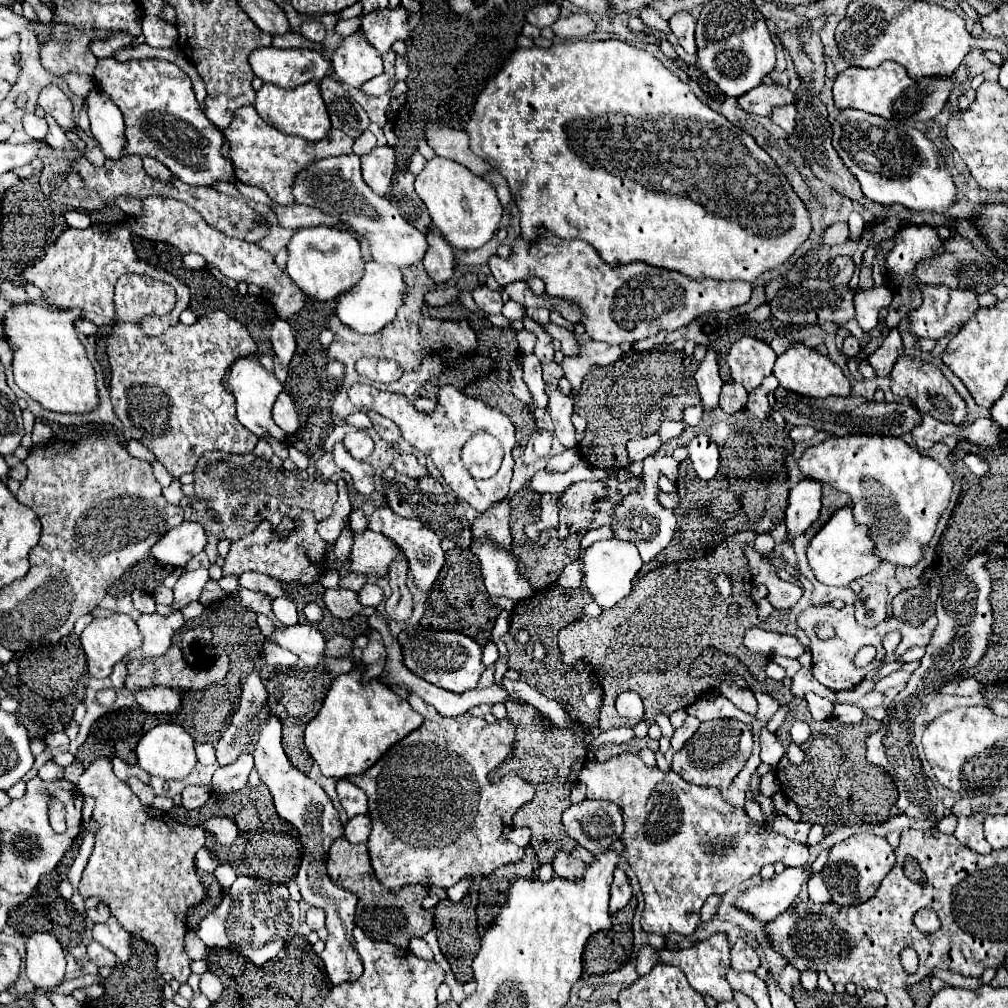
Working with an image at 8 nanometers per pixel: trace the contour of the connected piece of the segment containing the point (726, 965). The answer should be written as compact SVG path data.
M714 933L712 937L708 937L700 943L694 943L692 947L682 949L682 951L662 951L662 949L654 949L648 943L642 945L642 949L638 953L638 963L636 964L638 975L650 973L652 967L658 965L658 963L676 965L678 969L684 971L684 975L688 977L688 983L692 985L694 991L698 991L702 995L710 995L718 1003L734 999L734 989L726 981L726 971L730 969L730 945L728 945L728 937L724 933Z

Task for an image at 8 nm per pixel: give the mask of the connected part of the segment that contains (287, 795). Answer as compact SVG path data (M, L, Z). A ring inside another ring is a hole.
M266 707L270 713L270 721L260 729L260 737L254 751L256 771L260 775L262 785L266 785L272 793L272 799L276 799L276 813L280 817L290 819L288 823L300 831L300 847L304 847L304 853L300 855L300 869L296 875L296 883L300 887L302 899L308 905L322 907L326 911L326 929L330 933L326 941L326 949L322 951L322 961L328 973L328 979L332 985L340 985L344 981L356 981L362 975L362 961L354 949L354 909L356 909L356 895L334 885L326 873L326 865L329 849L338 837L342 837L342 823L338 819L338 811L334 809L332 801L326 797L320 785L316 785L312 779L308 779L302 771L292 767L288 761L282 743L280 743L280 721L274 715L272 709ZM324 839L324 847L323 847Z

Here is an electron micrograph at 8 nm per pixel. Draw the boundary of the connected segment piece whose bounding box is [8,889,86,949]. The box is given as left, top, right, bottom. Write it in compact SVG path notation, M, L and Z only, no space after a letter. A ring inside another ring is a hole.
M54 889L48 891L46 895L42 895L42 893L38 895L36 893L36 895L28 897L24 903L16 905L14 909L10 909L8 925L14 927L24 937L30 937L32 933L42 933L42 931L50 933L50 935L54 935L60 941L60 945L64 949L78 945L82 941L82 937L84 937L84 931L86 931L84 915L80 911L76 911L66 899L62 899Z

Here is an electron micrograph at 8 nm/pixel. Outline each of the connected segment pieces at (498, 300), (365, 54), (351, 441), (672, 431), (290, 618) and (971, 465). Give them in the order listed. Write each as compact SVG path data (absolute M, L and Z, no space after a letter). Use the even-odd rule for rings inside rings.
M476 287L476 289L472 291L472 297L474 297L476 305L478 305L484 313L488 313L488 315L500 315L500 313L502 313L504 301L502 301L502 297L500 297L498 291L492 291L492 289L488 289L488 287Z
M356 31L338 45L332 55L332 67L344 85L362 87L366 81L382 73L382 59L364 35Z
M358 429L358 431L352 431L352 433L348 433L344 437L344 447L348 449L348 453L352 457L366 459L374 451L374 441L372 441L372 437L366 431Z
M662 423L658 433L664 437L676 437L676 433L680 435L688 425L698 425L698 423Z
M280 597L272 601L272 611L274 615L284 623L284 625L296 625L298 623L298 611L296 605L288 597Z
M975 453L964 455L964 465L968 475L984 475L984 471L988 471L988 459Z

